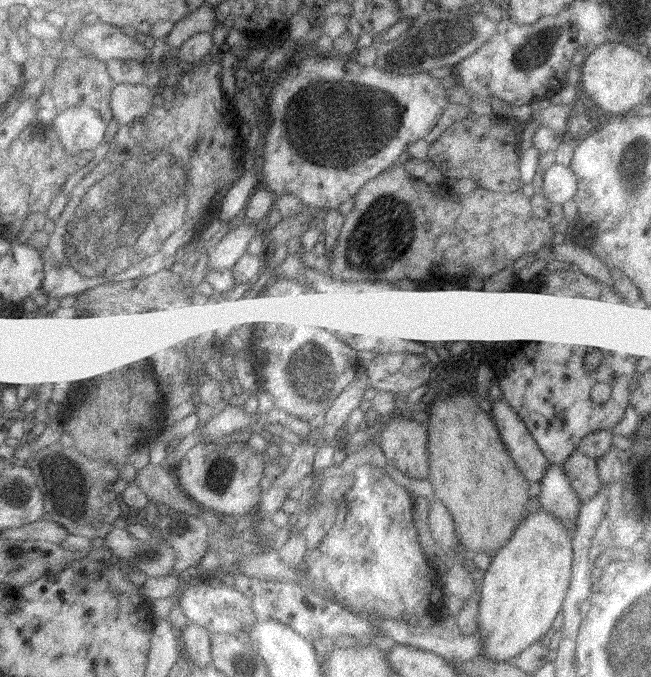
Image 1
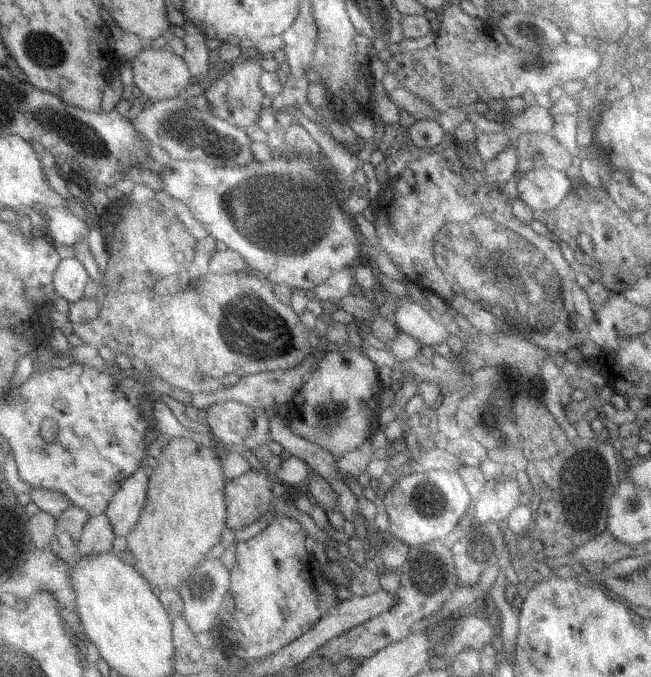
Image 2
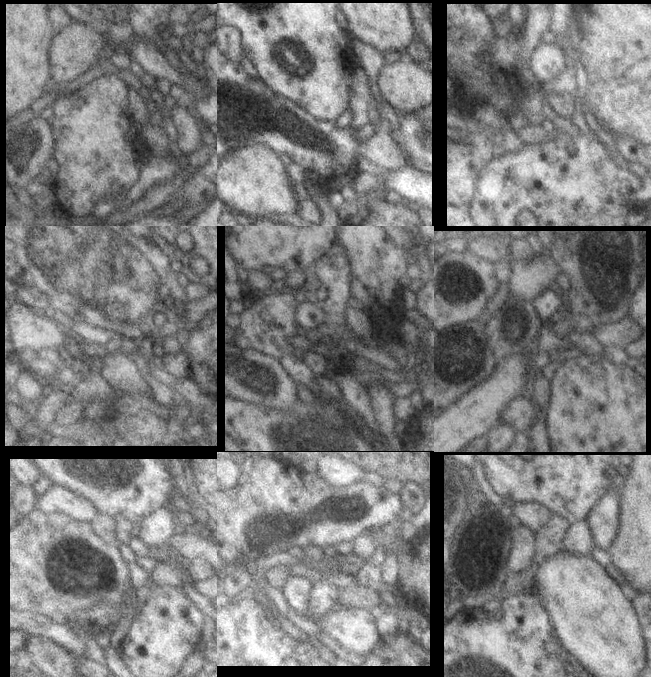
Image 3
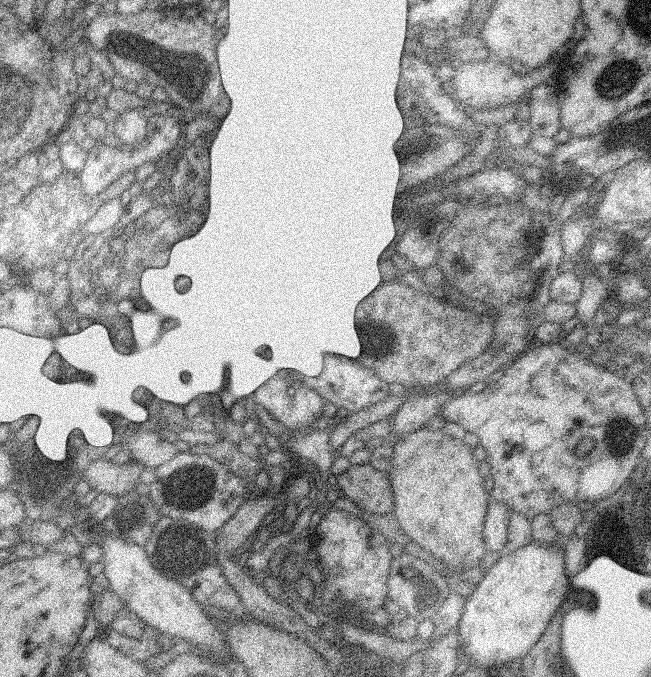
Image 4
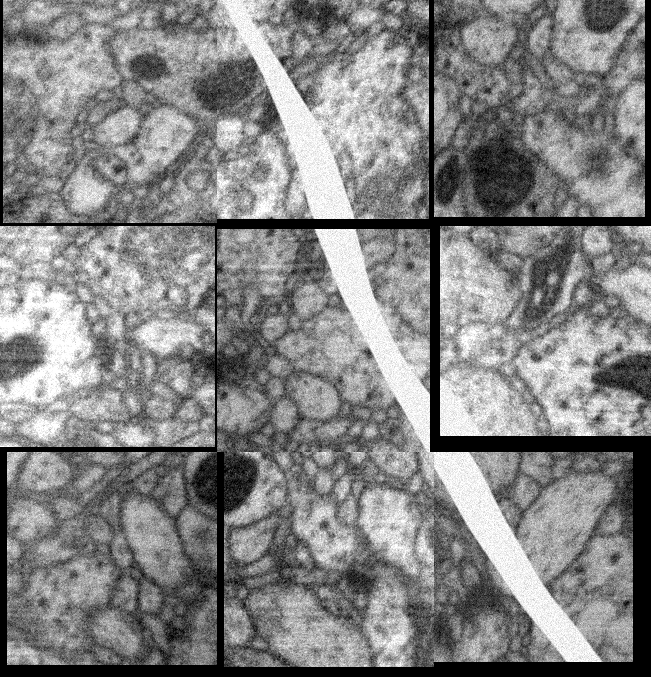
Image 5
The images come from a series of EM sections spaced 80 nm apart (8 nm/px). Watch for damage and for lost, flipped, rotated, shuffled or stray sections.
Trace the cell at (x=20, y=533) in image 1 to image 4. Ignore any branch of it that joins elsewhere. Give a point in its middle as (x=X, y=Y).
(x=41, y=533)

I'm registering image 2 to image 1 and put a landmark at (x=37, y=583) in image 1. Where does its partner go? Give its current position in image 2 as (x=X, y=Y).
(x=619, y=611)

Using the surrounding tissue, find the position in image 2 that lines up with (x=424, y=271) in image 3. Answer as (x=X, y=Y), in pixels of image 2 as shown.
(x=387, y=42)

